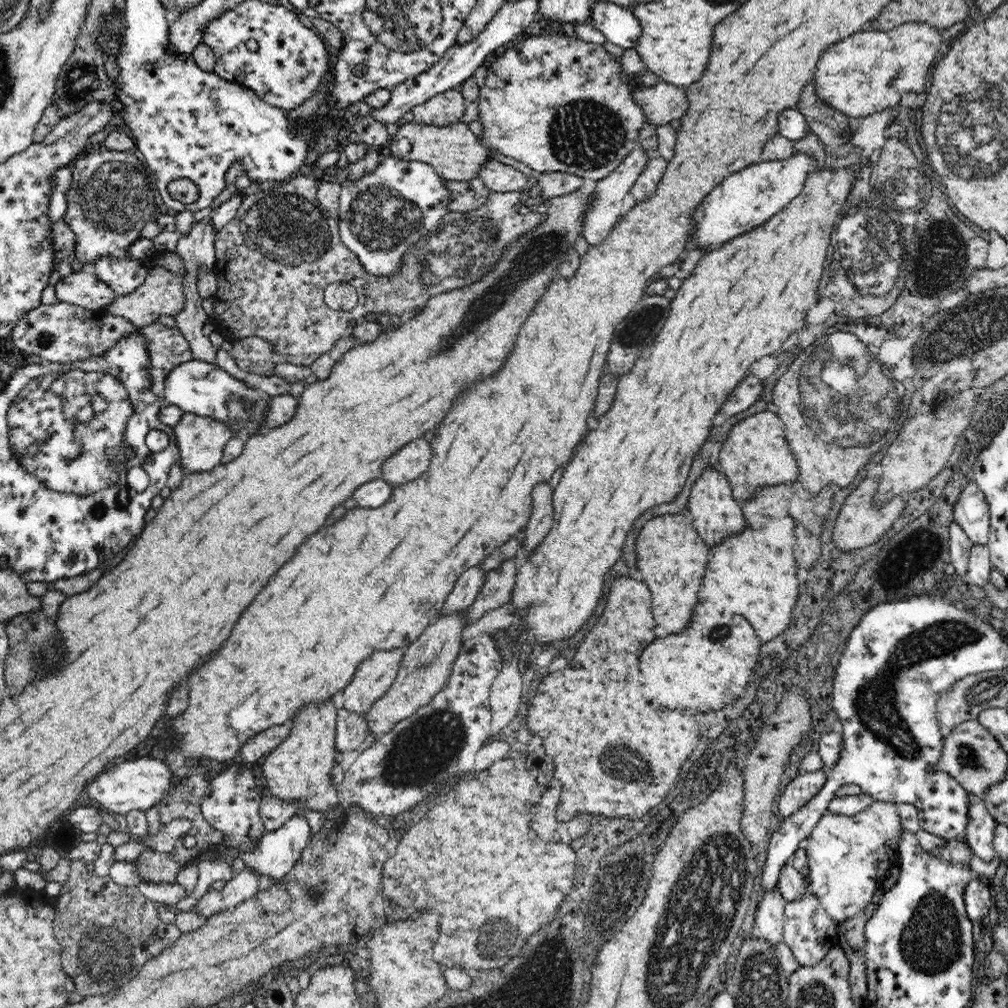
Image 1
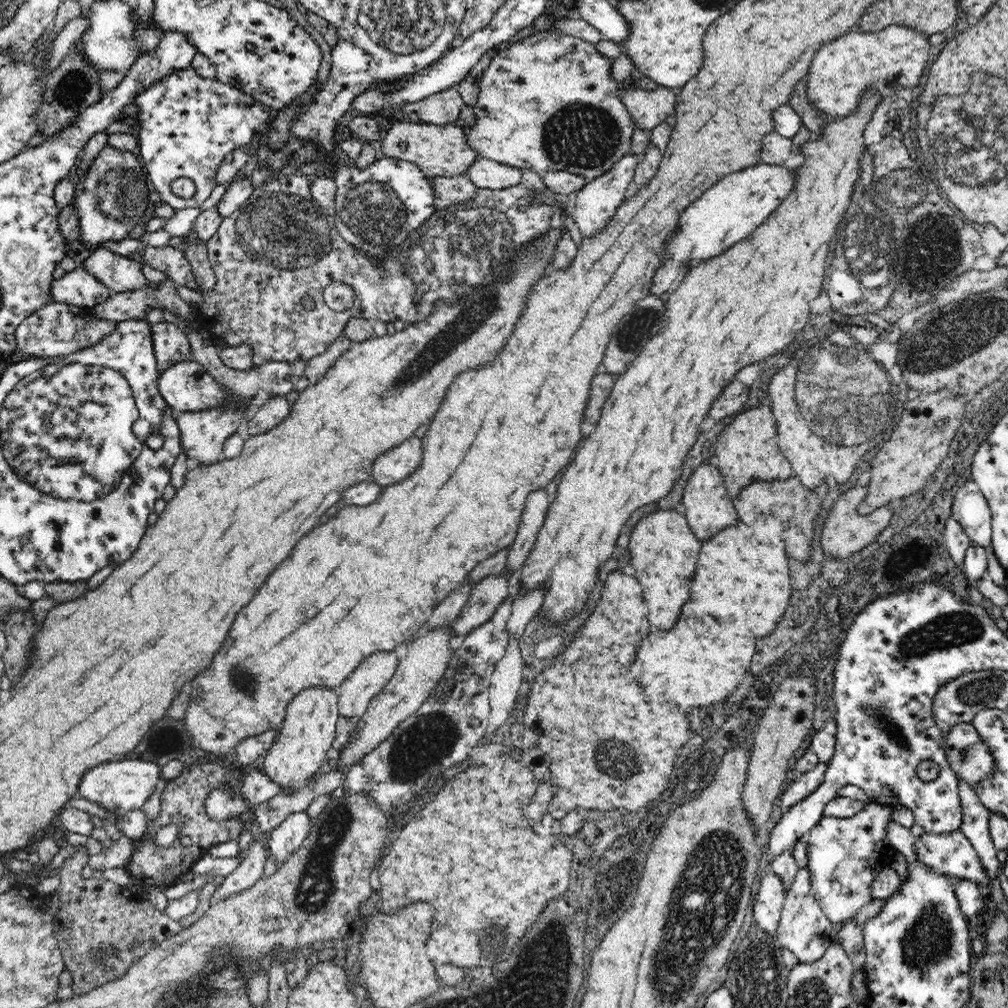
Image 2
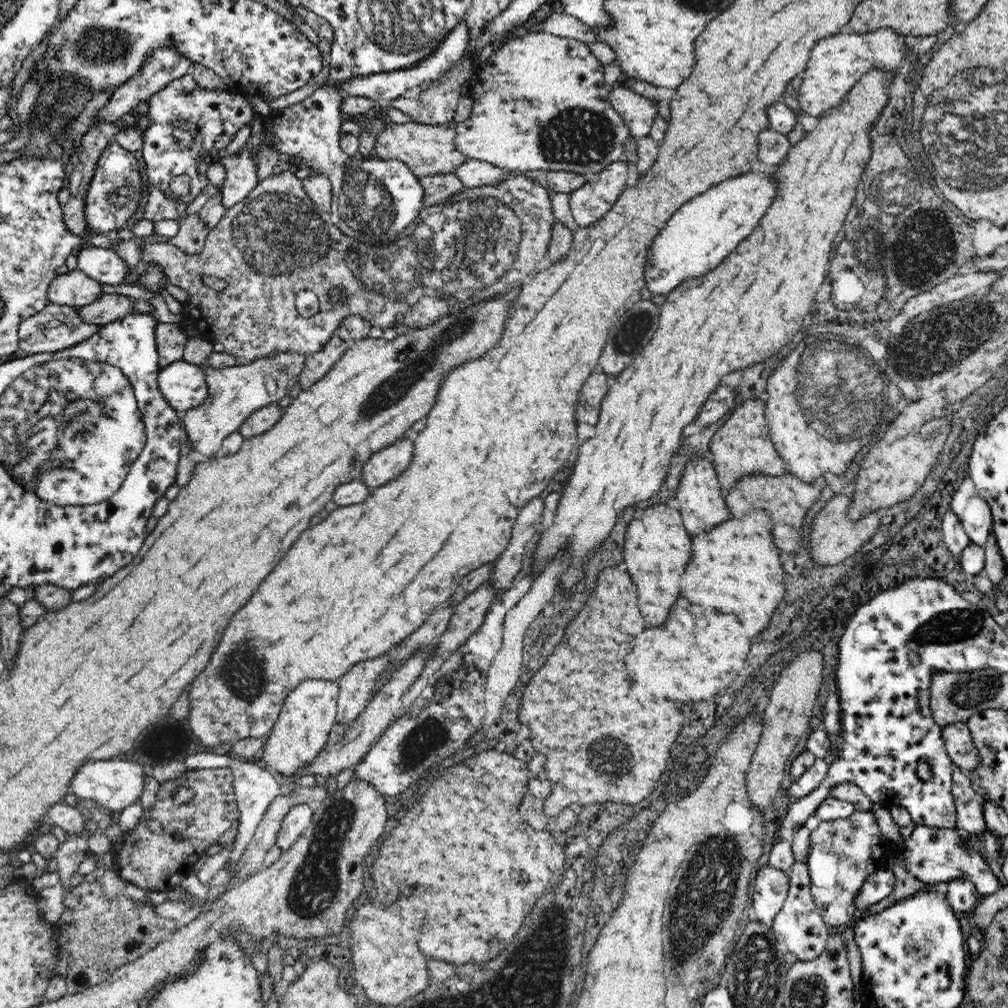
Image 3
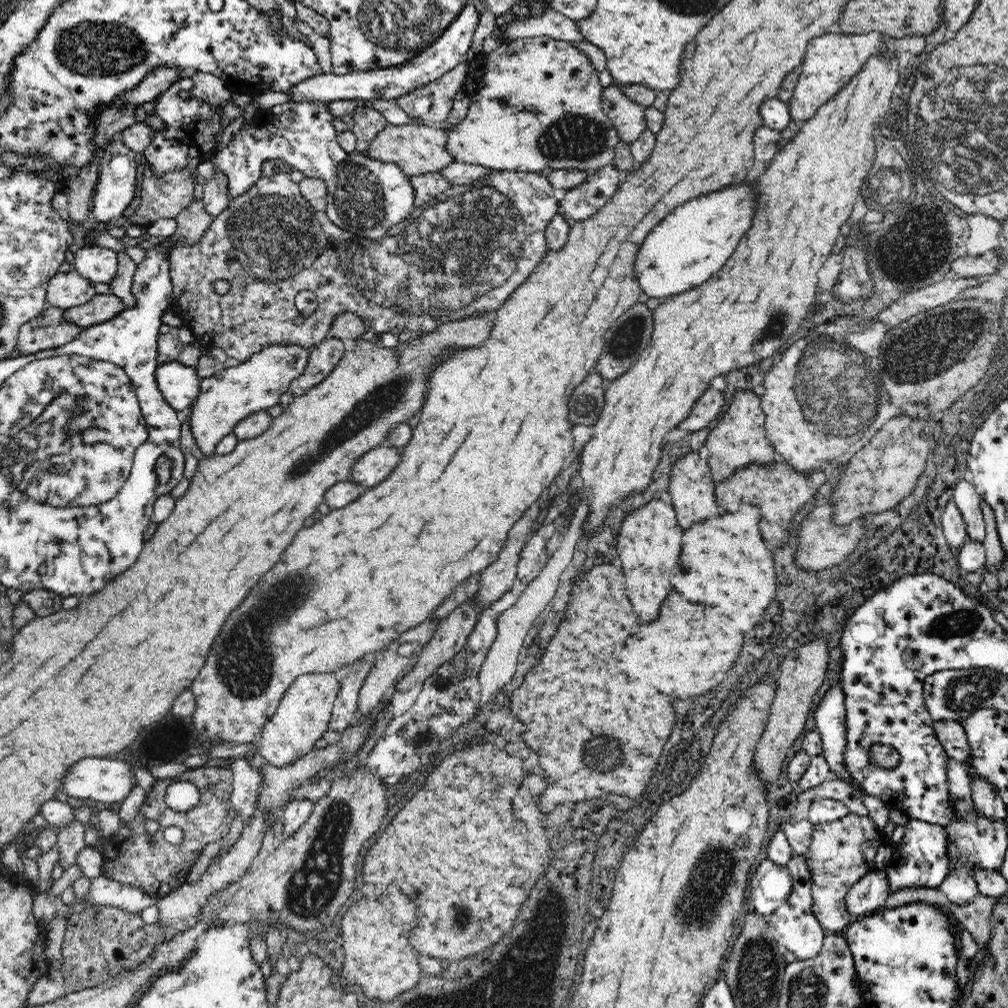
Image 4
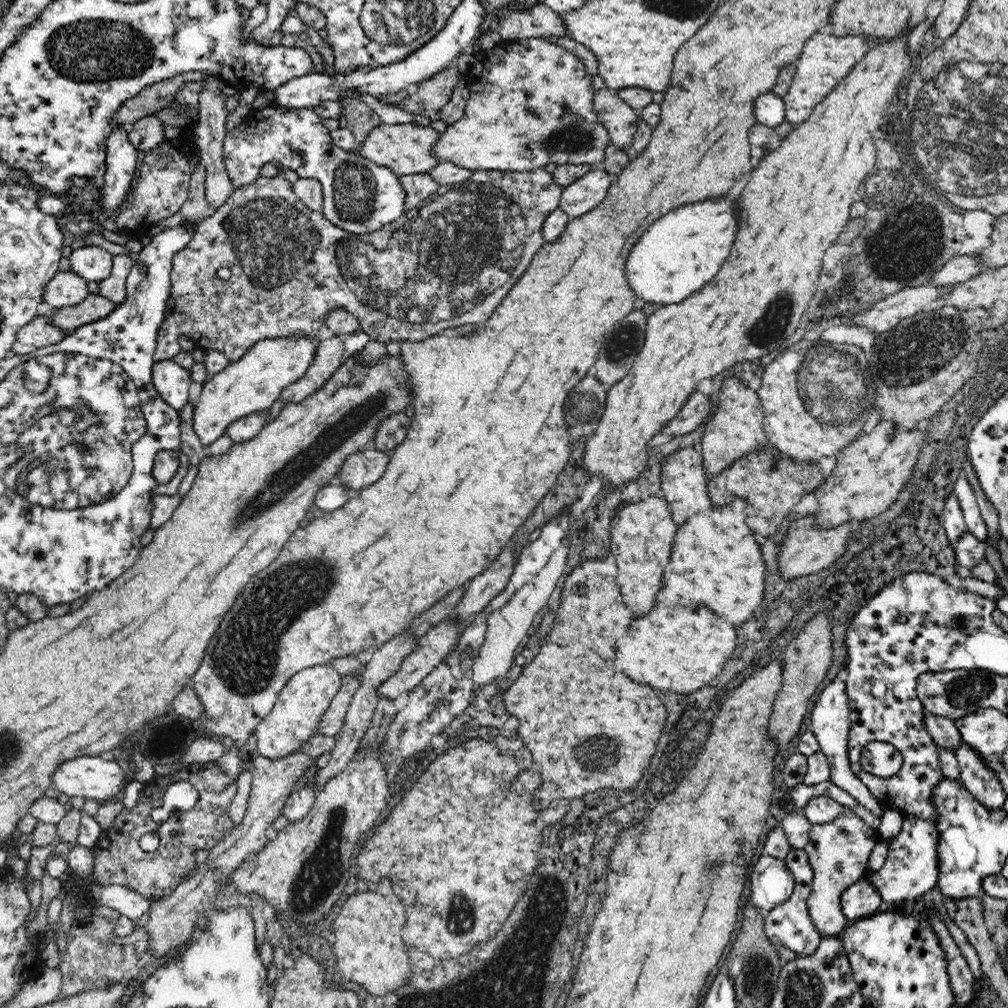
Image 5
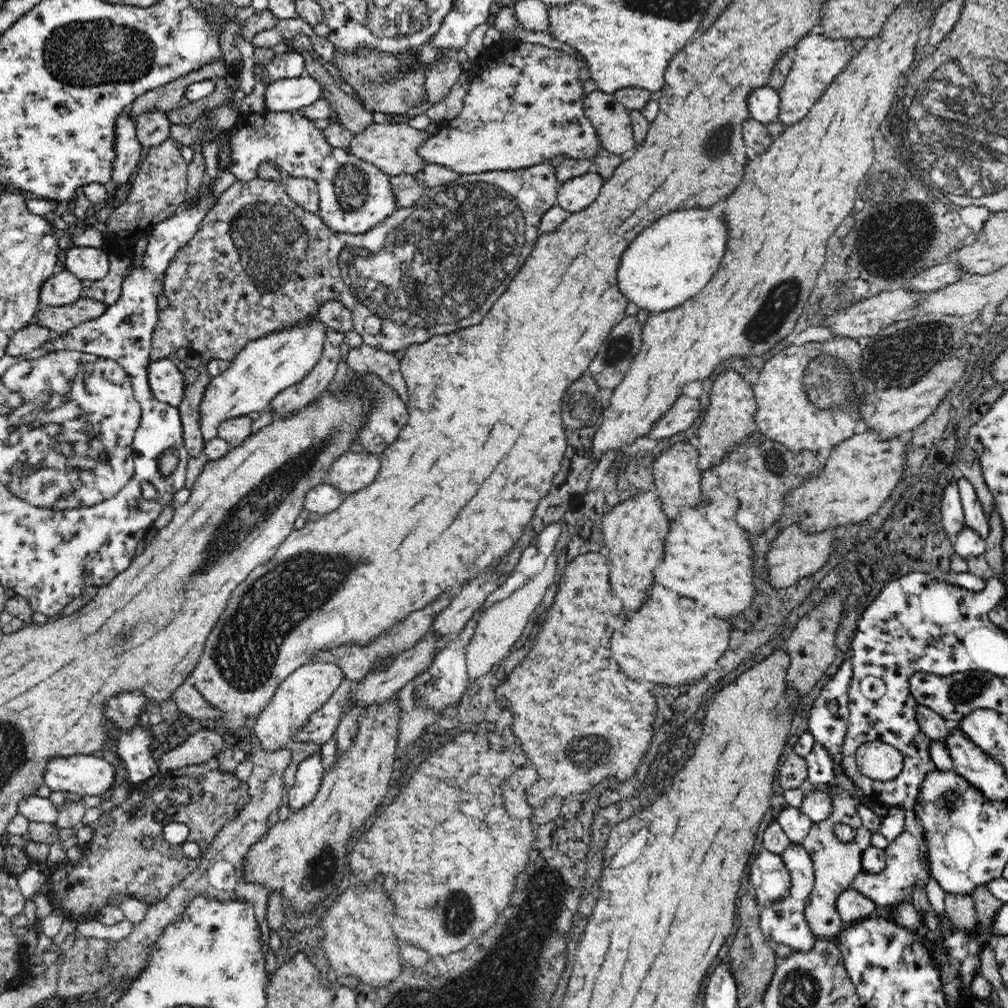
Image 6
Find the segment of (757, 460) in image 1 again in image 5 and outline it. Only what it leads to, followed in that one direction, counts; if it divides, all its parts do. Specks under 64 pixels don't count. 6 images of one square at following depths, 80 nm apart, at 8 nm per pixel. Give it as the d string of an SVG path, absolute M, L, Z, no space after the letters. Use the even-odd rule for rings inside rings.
M729 376L719 390L718 407L708 418L709 421L701 439L702 465L708 477L720 474L722 470L726 470L732 462L740 460L742 456L760 452L770 445L766 431L762 427L762 416L762 405L757 391Z

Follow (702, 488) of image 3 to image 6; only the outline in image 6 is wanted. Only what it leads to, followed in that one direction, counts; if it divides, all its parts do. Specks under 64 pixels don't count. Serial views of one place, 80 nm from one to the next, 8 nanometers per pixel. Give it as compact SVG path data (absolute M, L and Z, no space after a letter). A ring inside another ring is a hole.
M679 441L657 455L653 461L652 476L656 492L662 501L662 509L670 520L674 520L682 508L696 508L702 504L700 478L703 470L698 464L698 454L698 449L694 449L690 443Z

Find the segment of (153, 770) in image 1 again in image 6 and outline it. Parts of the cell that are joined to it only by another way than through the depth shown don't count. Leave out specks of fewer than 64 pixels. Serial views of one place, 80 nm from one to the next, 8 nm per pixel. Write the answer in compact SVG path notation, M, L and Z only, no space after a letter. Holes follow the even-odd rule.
M72 755L52 758L44 782L52 791L104 797L114 787L116 774L114 765L103 757Z

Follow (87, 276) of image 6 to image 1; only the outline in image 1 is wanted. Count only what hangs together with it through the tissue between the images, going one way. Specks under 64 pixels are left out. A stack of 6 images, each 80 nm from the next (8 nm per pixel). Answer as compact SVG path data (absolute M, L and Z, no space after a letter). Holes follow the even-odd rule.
M106 256L94 262L89 269L116 294L126 296L145 281L148 267L144 260Z

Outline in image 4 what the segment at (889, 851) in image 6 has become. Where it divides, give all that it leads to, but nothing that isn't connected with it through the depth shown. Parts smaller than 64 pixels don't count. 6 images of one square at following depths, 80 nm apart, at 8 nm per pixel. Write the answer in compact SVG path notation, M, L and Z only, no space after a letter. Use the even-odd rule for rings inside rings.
M914 818L905 824L902 841L893 848L891 860L884 866L890 893L906 887L940 887L942 880L948 876L950 859L948 859L948 836L944 826L922 822Z

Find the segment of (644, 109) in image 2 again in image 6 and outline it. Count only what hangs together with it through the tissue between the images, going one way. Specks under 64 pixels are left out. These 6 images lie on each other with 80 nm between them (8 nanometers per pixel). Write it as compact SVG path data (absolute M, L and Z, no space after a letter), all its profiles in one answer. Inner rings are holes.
M600 90L588 94L584 113L597 129L600 149L625 157L637 147L629 109L622 106L613 94Z

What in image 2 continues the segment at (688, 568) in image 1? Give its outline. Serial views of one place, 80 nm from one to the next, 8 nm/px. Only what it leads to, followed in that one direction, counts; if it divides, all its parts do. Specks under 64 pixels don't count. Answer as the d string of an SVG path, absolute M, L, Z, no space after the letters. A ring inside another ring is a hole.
M658 509L642 518L630 536L632 567L644 589L644 602L648 608L648 618L652 626L670 630L678 622L682 606L690 600L690 576L696 570L700 558L700 542L690 529L686 517L680 512Z

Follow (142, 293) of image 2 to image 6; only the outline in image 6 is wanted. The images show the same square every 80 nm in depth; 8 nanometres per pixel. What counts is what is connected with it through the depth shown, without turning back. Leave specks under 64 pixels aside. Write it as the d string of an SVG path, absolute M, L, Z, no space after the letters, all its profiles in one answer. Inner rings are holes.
M88 295L86 298L80 297L76 302L66 304L66 306L44 307L40 312L37 311L34 314L34 322L36 325L50 329L57 337L68 333L70 328L74 328L86 320L94 320L98 316L102 316L106 312L106 308L108 305Z

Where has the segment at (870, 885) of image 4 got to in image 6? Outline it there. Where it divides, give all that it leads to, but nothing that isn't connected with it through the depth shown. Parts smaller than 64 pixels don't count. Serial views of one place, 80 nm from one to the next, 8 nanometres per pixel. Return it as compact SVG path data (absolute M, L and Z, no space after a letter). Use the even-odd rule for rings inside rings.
M850 887L839 894L836 909L842 924L848 926L868 918L870 912L876 910L876 903Z

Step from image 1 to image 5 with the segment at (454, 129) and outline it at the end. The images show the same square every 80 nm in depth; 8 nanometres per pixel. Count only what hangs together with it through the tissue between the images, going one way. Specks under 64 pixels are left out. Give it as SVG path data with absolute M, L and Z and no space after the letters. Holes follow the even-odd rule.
M383 123L375 127L367 135L366 141L356 147L355 153L362 155L380 166L388 167L395 175L421 175L426 174L441 160L432 153L432 148L441 138L441 133L432 127L424 127L413 124L390 125Z

